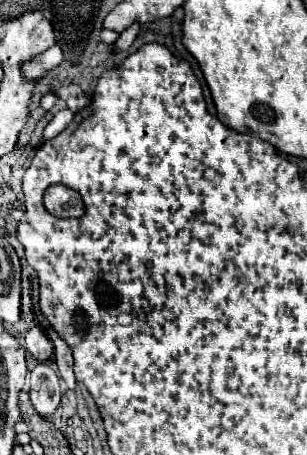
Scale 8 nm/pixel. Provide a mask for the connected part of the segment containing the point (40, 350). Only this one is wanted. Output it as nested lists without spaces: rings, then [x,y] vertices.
[[[33,326],[27,334],[25,334],[25,348],[31,352],[31,356],[35,356],[39,362],[47,362],[53,356],[53,342],[47,338],[47,334],[39,328]]]

